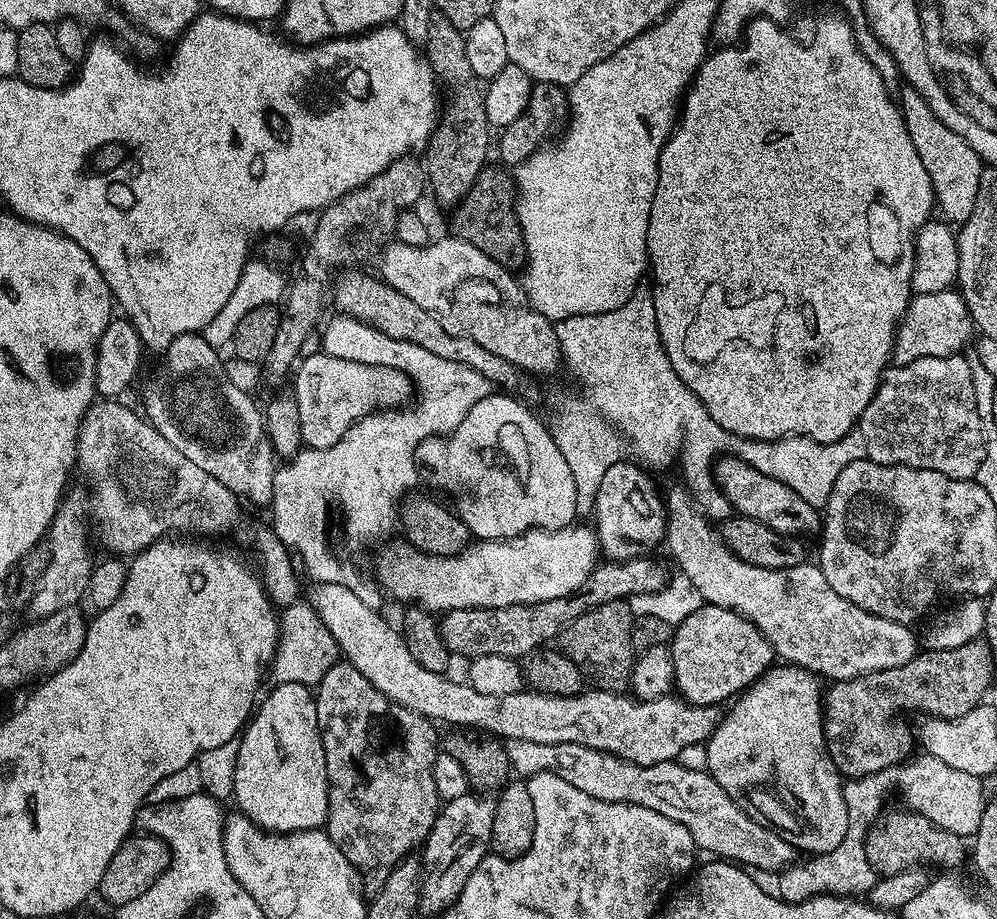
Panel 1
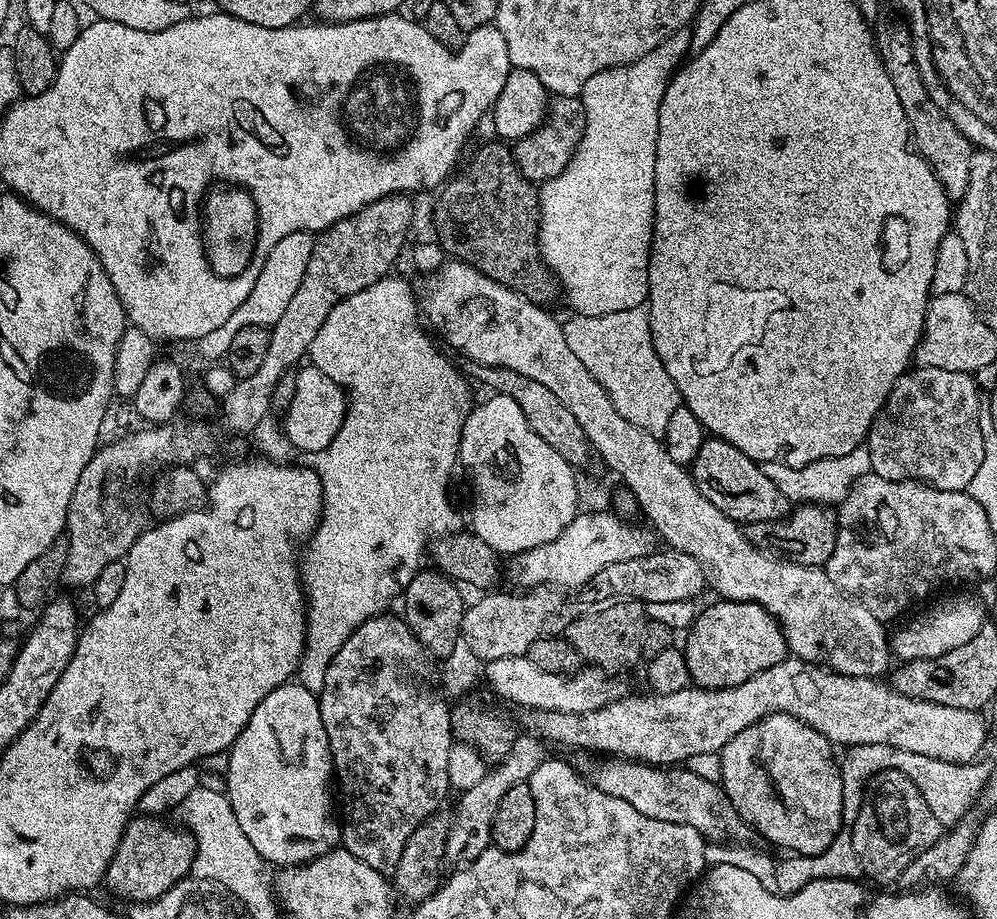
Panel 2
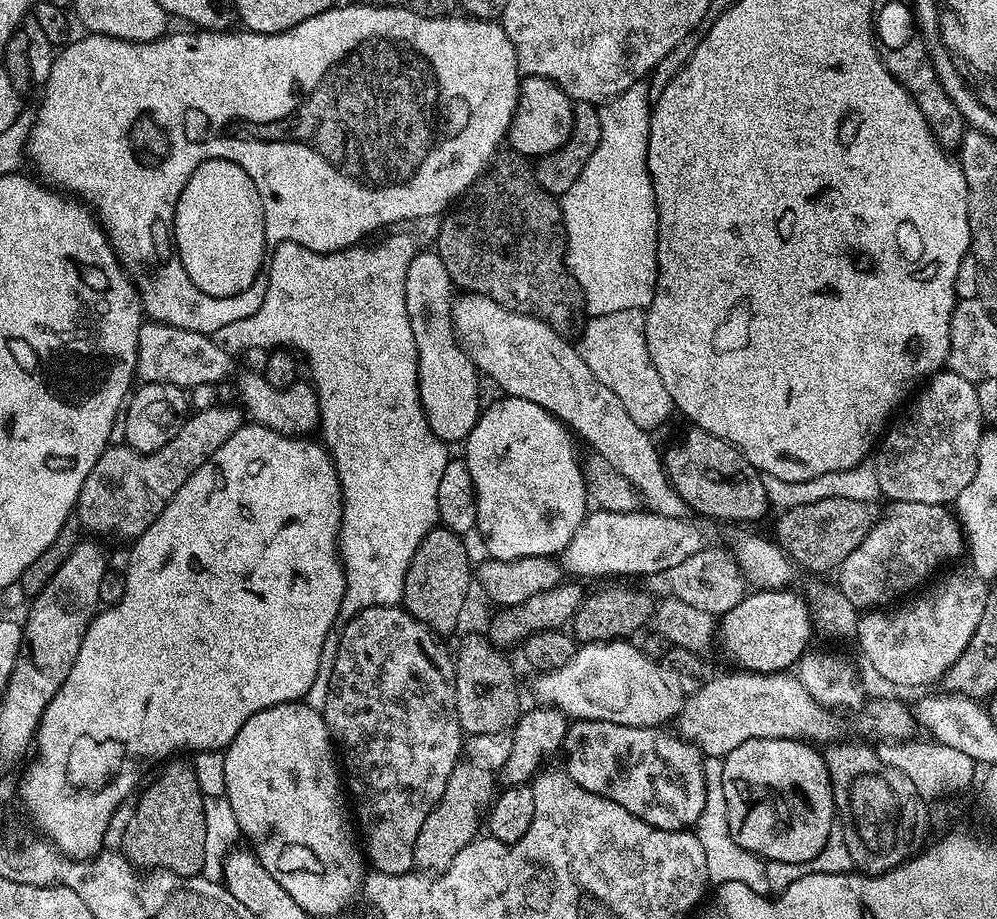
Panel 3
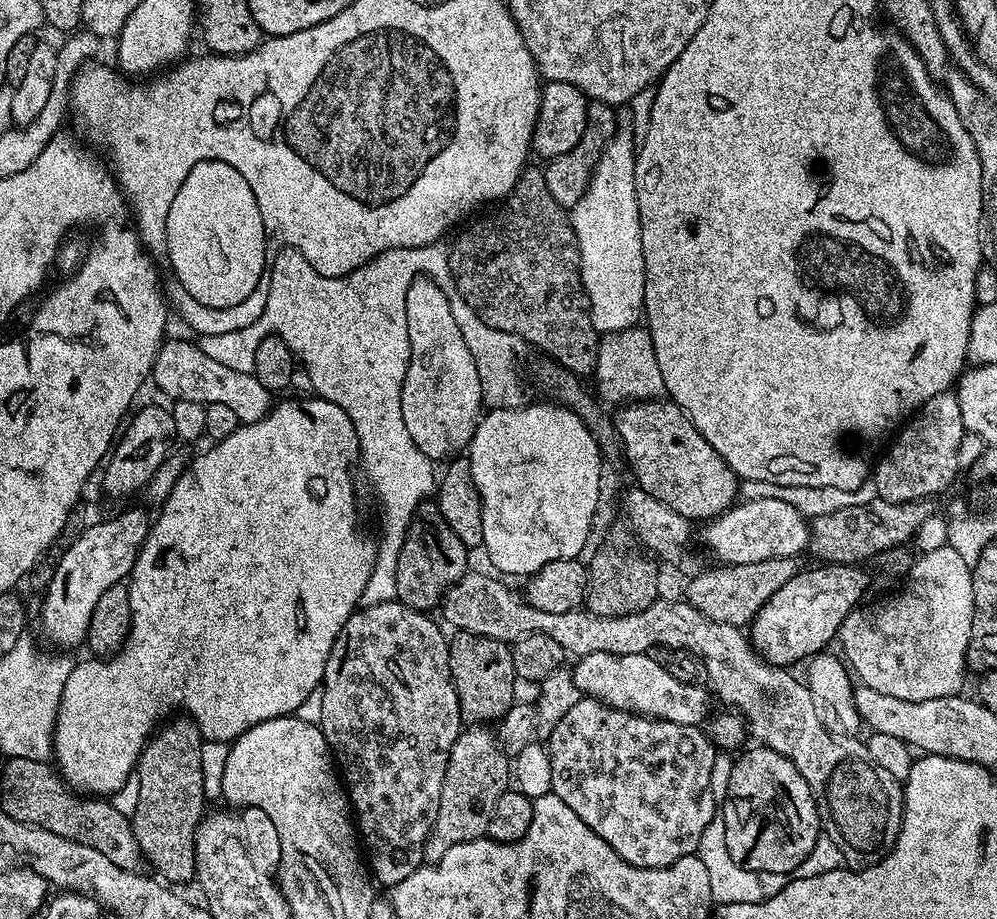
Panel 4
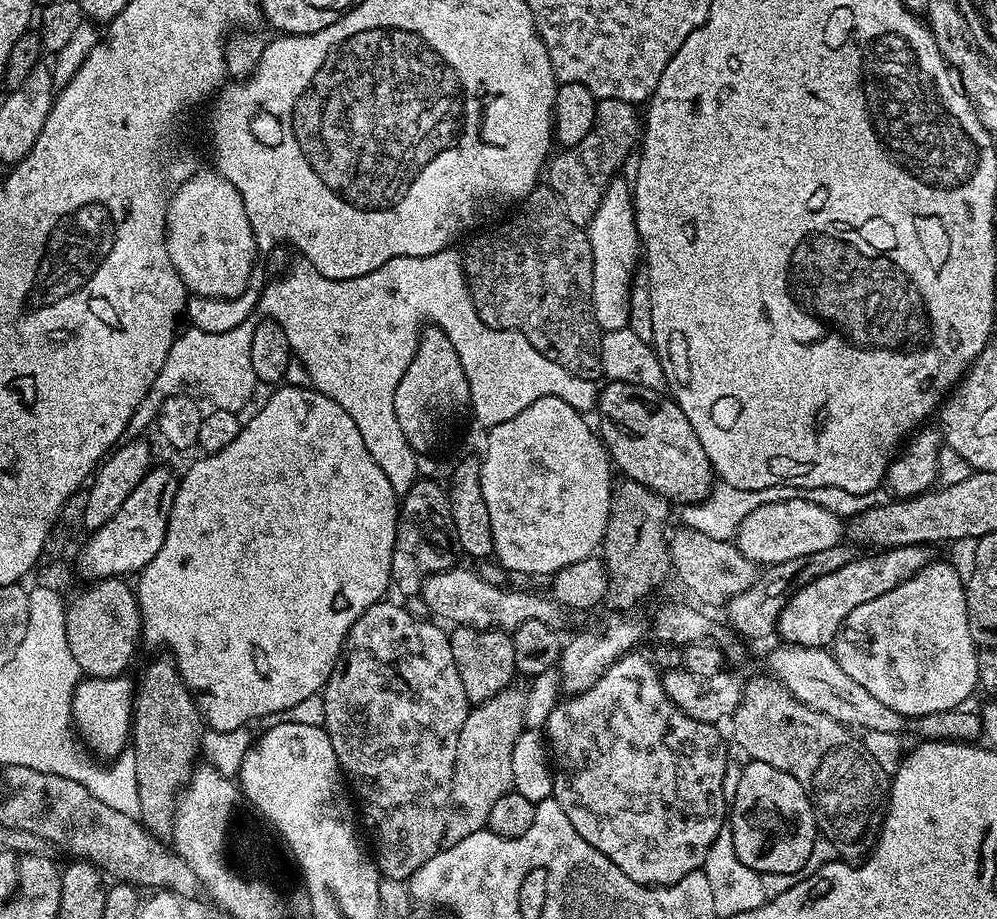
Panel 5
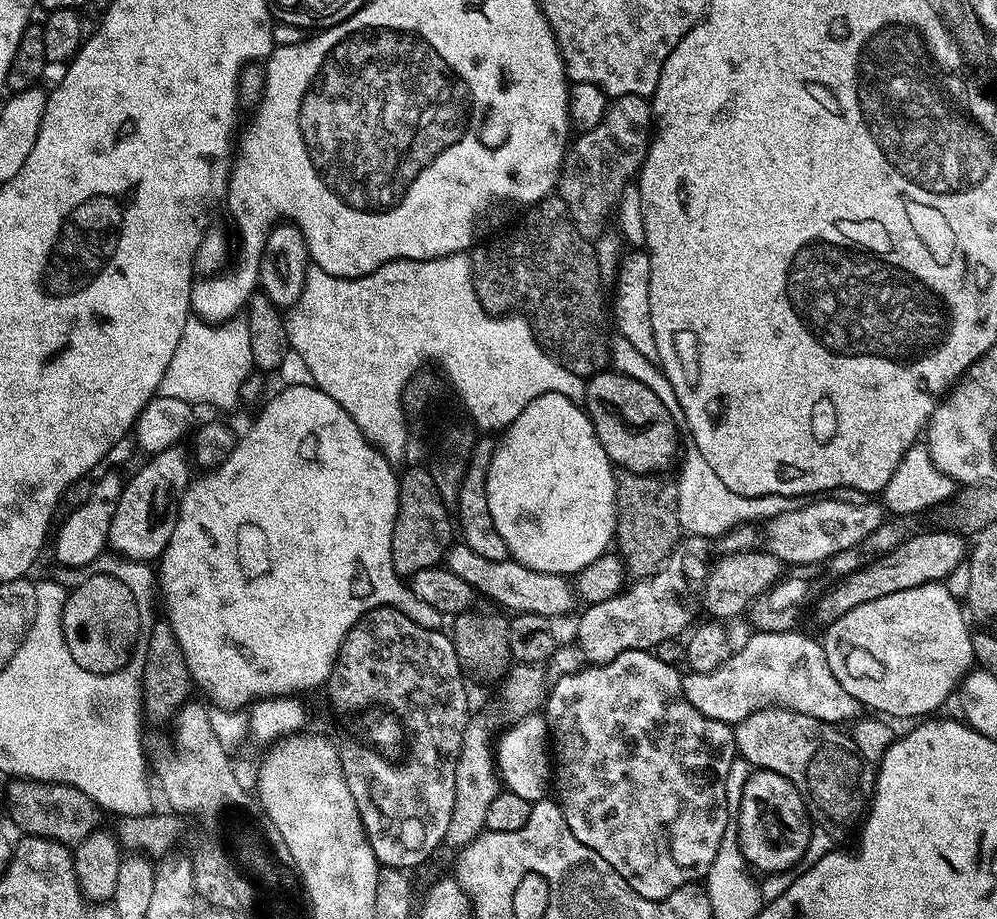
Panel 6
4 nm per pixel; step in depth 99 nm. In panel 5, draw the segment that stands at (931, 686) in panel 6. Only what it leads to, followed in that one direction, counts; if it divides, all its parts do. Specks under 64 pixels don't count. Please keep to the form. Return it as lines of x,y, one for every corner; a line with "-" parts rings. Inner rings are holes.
928,563
921,572
914,574
906,582
894,586
894,590
886,590
886,594
882,594
882,598
874,598
874,602
862,602
862,606
850,610
850,614
846,618
843,628
840,630
840,635
835,641
834,655
837,662
842,666
842,670
850,679
858,682
858,686
866,686
866,690
870,690
870,694
874,694
874,698
878,698
878,702
882,702
884,706
890,706
901,717
917,716
917,718
923,718
934,716
938,712
950,712
959,709
963,705
960,703
972,691
977,691
978,681
980,679
980,658
978,655
978,645
970,634
968,593
966,591
965,581
948,564

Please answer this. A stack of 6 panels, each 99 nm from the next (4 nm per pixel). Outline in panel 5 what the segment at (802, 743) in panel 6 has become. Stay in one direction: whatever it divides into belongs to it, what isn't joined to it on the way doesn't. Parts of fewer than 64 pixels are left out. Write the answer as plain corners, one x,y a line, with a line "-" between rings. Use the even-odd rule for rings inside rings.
756,676
743,685
740,707
734,713
736,732
751,759
778,766
793,776
796,772
796,712
800,712
800,708
796,708
796,695
779,679
768,676

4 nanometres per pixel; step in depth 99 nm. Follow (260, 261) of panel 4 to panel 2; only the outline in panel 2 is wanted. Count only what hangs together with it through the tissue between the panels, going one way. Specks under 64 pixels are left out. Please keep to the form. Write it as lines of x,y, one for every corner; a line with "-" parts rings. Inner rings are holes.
216,186
209,191
208,197
206,198
206,202
204,203
204,217
202,218
202,226
204,227
200,231
200,256
204,256
204,268
208,268
208,272
212,272
212,276
216,276
216,280
240,280
240,276
244,276
244,272
248,272
248,264
252,264
252,256
256,256
256,248
260,245
260,231
258,230
258,206
254,202
254,198
250,193
247,192
245,188
238,188
235,186

